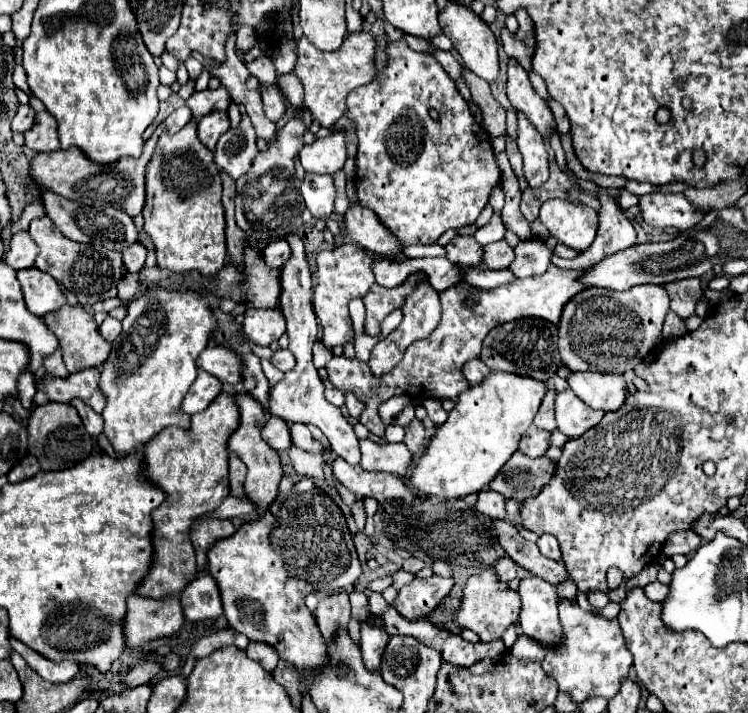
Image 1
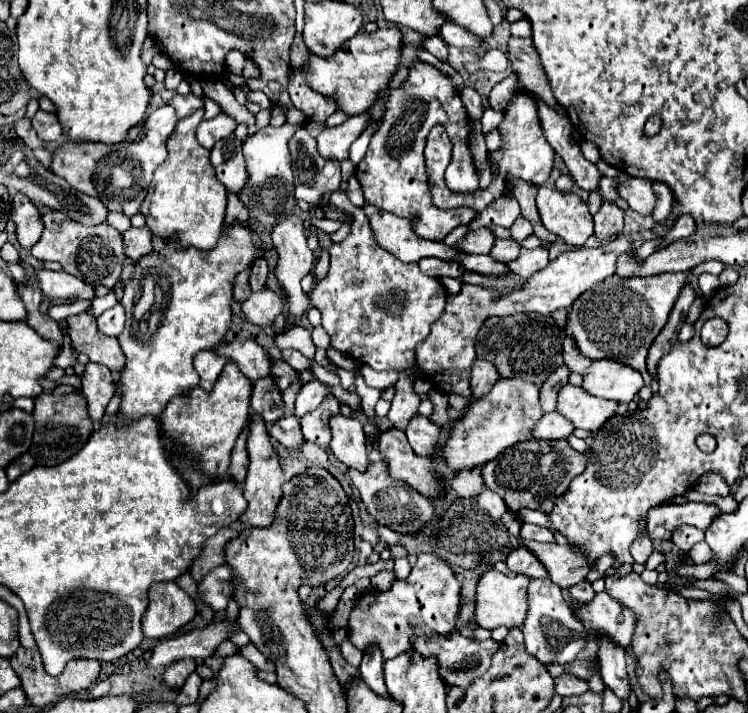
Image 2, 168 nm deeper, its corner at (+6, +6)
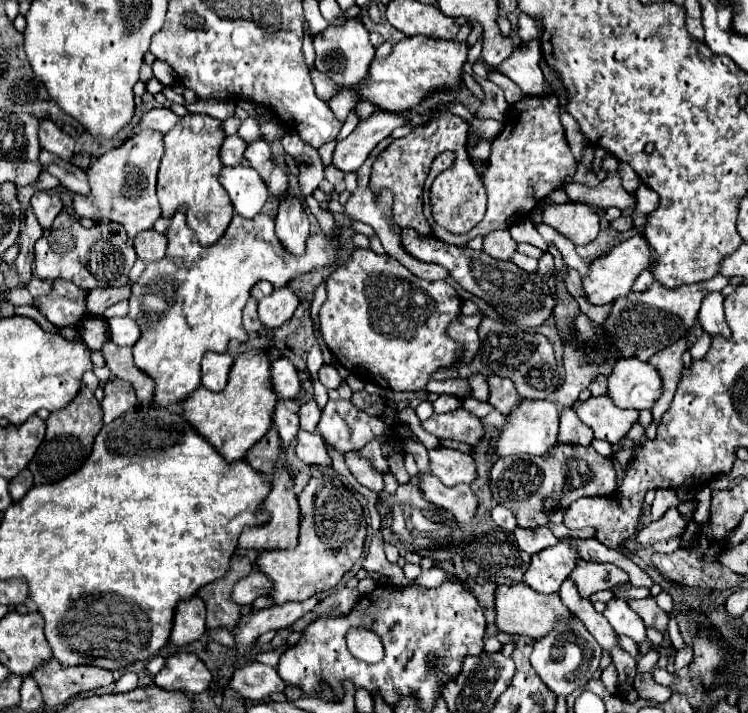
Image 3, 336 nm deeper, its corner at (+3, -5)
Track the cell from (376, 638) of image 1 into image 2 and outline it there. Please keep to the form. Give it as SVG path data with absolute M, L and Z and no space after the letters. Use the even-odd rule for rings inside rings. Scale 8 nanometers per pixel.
M367 647L363 651L363 661L359 667L363 681L379 695L389 695L383 681L383 655L379 647Z

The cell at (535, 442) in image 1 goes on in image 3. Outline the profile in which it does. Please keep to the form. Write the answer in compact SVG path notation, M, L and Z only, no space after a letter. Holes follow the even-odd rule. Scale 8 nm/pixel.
M566 408L560 414L558 440L566 442L566 444L586 444L586 446L590 446L590 442L594 440L594 432L576 416L576 412L572 408Z

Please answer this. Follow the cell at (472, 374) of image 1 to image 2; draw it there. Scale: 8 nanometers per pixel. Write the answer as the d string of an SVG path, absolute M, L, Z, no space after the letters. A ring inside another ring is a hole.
M475 359L471 365L471 391L475 397L489 393L491 385L499 379L499 373L487 359Z

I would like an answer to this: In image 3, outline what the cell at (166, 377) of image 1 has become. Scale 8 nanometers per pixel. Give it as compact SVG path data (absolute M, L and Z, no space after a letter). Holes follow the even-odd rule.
M178 212L172 218L170 228L166 230L168 236L168 250L166 256L158 262L150 262L138 282L132 286L130 296L130 318L138 322L142 328L142 340L134 344L134 362L138 368L144 368L146 374L156 380L156 394L154 404L158 408L168 408L188 394L192 394L200 386L200 358L204 352L226 352L230 340L246 342L248 334L242 328L242 310L250 296L250 290L256 282L268 280L274 286L286 286L294 278L308 274L316 268L332 266L340 258L340 238L338 232L334 236L326 236L324 232L312 232L306 240L306 252L302 256L290 254L274 232L274 214L260 212L254 220L234 216L228 230L222 234L218 242L212 246L202 246L198 236L188 228L186 216Z

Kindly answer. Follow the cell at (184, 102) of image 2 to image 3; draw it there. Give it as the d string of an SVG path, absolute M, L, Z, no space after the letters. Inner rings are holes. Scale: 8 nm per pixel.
M152 108L152 110L148 110L148 112L144 112L144 116L142 116L142 120L138 122L138 126L124 138L124 140L128 140L128 138L132 138L134 134L138 134L140 130L144 130L144 128L150 128L150 130L158 130L160 134L166 134L174 124L178 122L178 116L172 112L172 110L168 110L168 108Z

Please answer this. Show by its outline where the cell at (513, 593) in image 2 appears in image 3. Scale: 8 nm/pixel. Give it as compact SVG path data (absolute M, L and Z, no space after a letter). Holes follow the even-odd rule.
M512 584L512 586L498 586L496 590L496 626L506 634L528 634L532 638L546 636L558 622L570 622L572 614L564 608L558 594L540 594L534 592L528 584Z

